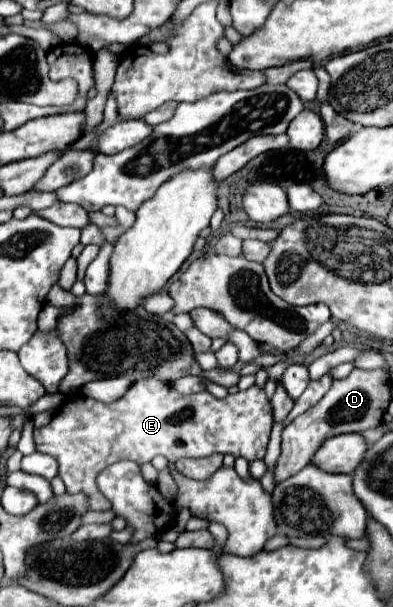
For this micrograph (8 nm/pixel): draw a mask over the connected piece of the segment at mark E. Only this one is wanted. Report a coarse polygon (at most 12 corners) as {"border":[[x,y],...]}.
{"border":[[140,380],[112,404],[68,398],[34,430],[68,494],[110,510],[118,460],[262,460],[264,388],[182,396]]}

